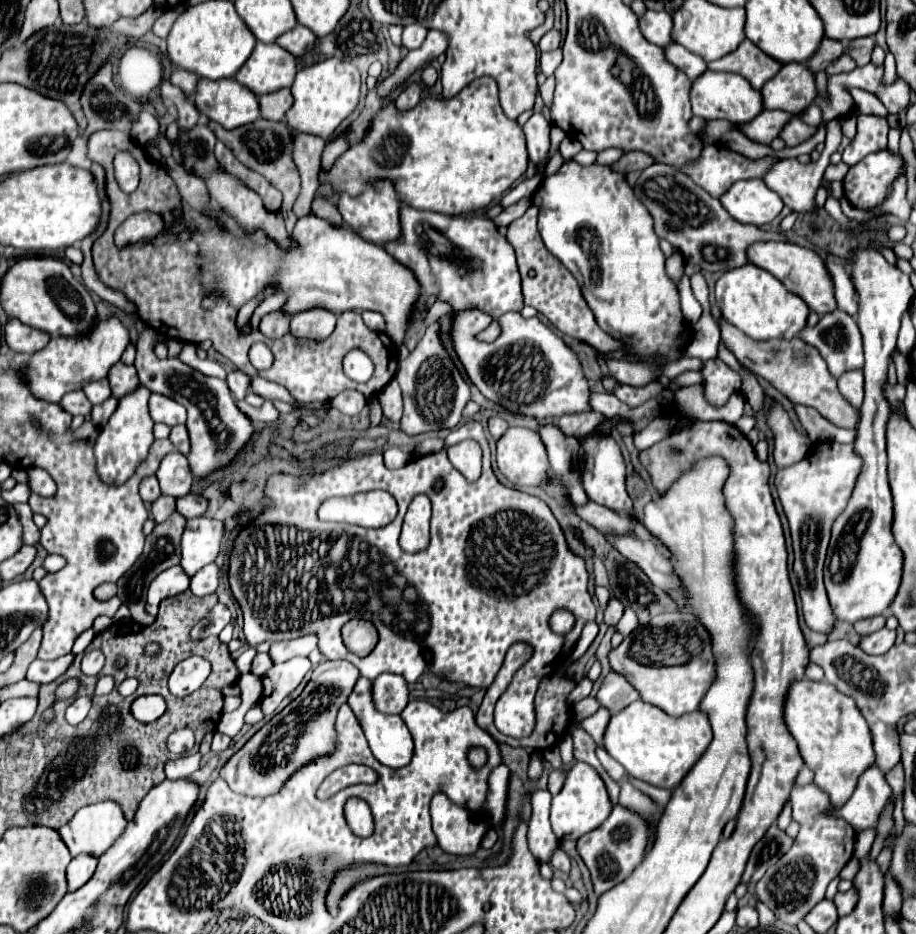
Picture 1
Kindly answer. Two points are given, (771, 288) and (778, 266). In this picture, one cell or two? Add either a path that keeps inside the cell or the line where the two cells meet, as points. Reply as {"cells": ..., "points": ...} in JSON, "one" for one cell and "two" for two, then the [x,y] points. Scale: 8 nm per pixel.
{"cells":"two","points":[[749,263],[758,266],[758,268],[766,269],[772,276],[775,276],[782,282],[786,290],[796,294],[796,296],[801,296],[811,312]]}

